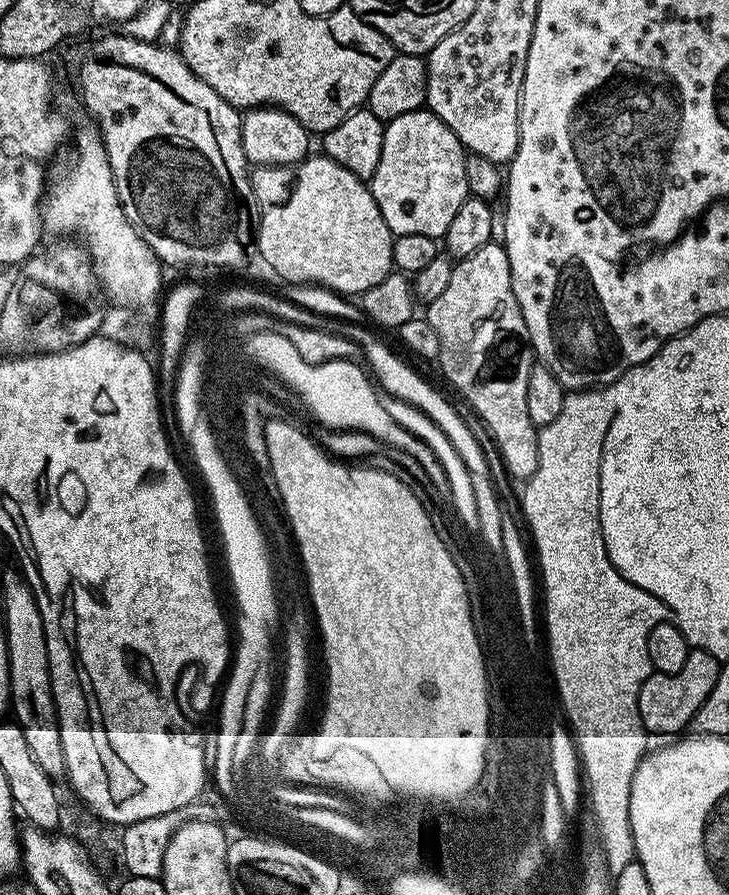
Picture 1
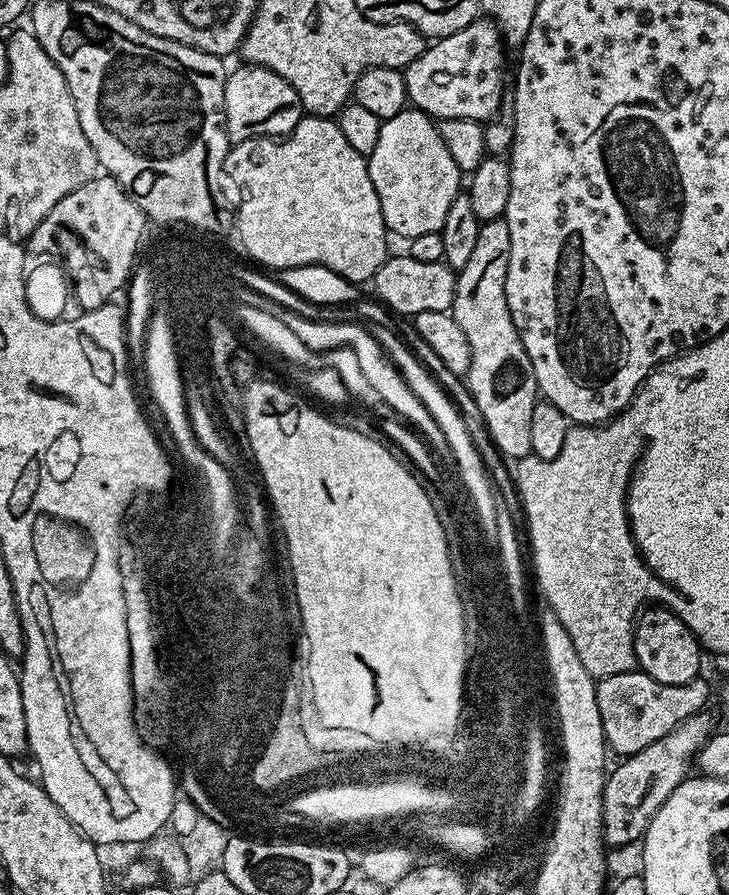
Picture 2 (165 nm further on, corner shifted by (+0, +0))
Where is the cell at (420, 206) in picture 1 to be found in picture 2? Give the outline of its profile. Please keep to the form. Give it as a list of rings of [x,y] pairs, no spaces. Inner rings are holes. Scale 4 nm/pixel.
[[[405,107],[403,112],[381,123],[378,142],[366,159],[370,182],[374,182],[382,206],[384,225],[393,237],[411,238],[443,229],[454,198],[461,195],[462,173],[454,166],[446,142],[442,142],[437,121],[419,108]]]

